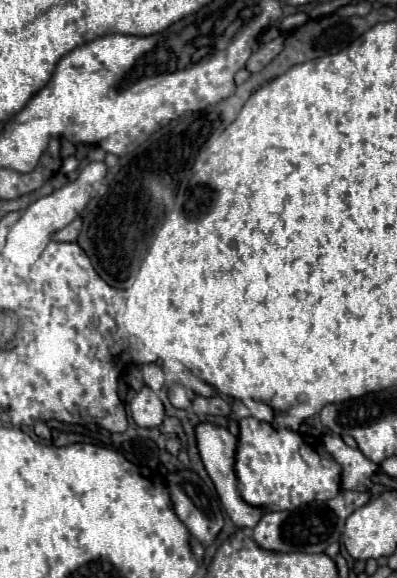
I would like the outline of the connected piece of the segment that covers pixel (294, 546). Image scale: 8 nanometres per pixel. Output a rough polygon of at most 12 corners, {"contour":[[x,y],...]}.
{"contour":[[348,492],[252,530],[270,552],[322,554],[372,492]]}

